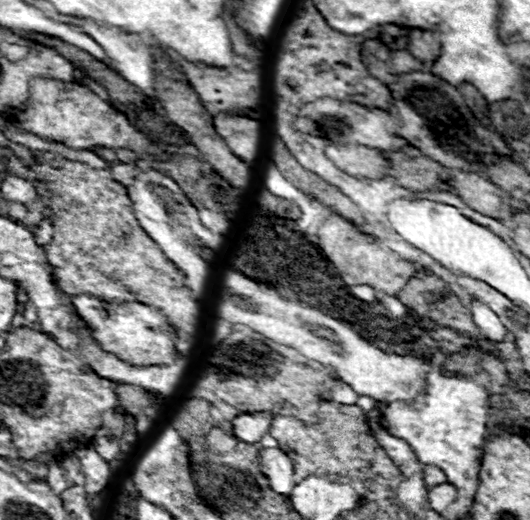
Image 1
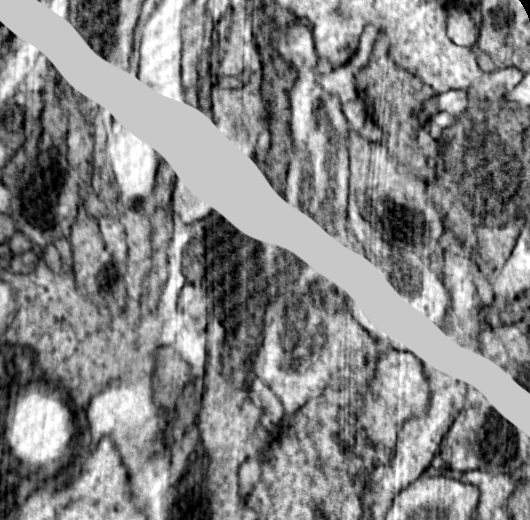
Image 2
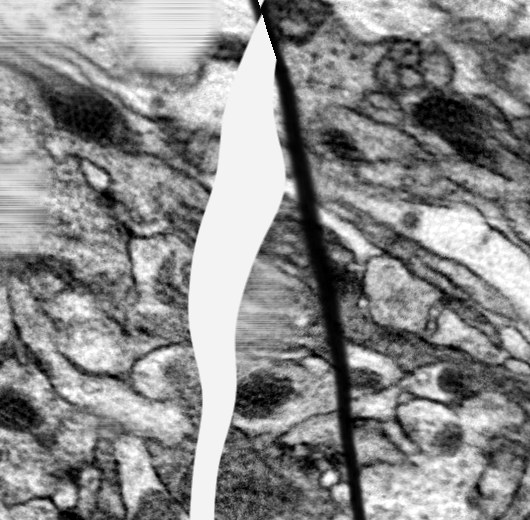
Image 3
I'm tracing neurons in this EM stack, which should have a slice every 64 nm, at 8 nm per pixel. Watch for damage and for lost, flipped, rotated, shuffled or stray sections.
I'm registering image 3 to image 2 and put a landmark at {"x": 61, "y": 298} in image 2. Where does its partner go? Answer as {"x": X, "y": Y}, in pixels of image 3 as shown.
{"x": 339, "y": 89}

